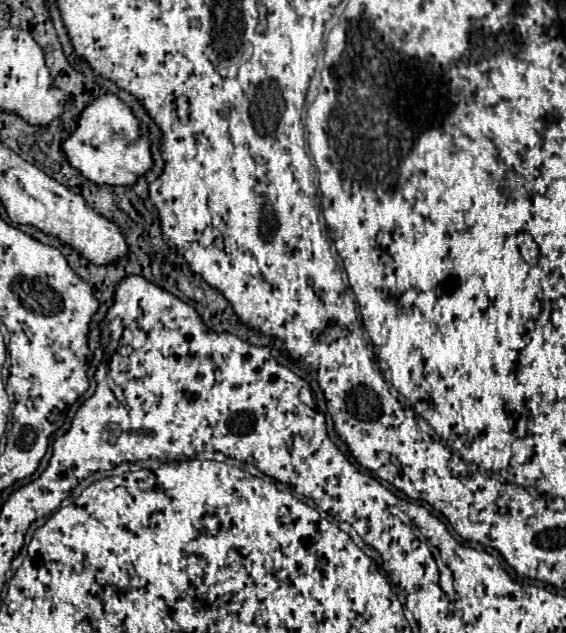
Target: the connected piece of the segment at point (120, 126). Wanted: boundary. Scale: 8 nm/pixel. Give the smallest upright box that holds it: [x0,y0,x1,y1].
[62,95,154,185]

